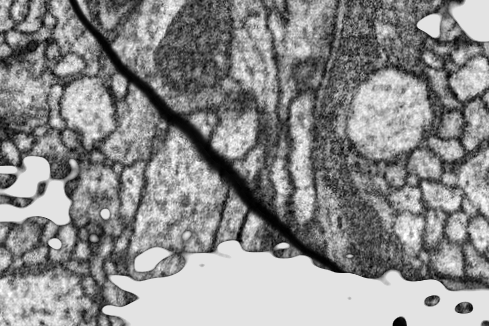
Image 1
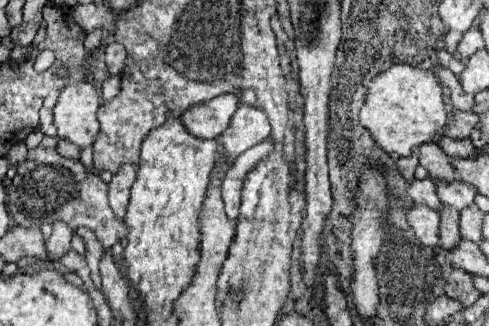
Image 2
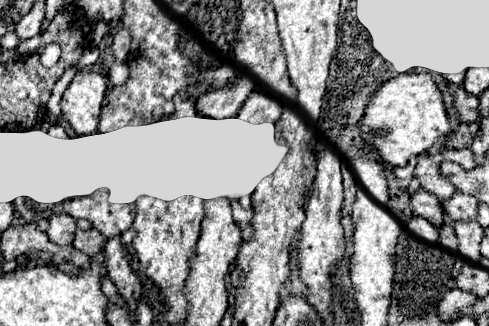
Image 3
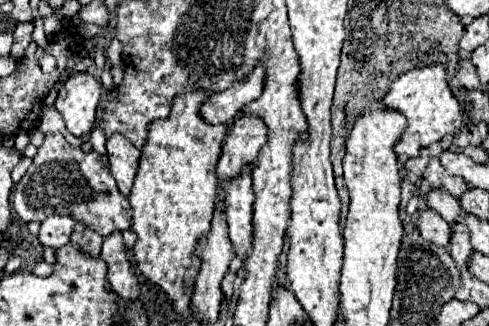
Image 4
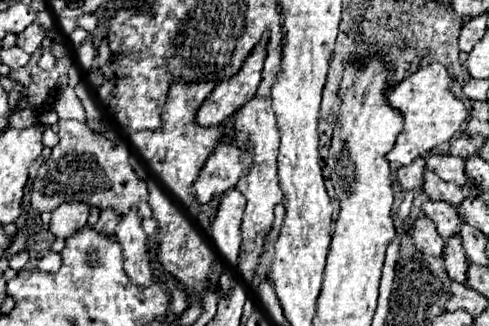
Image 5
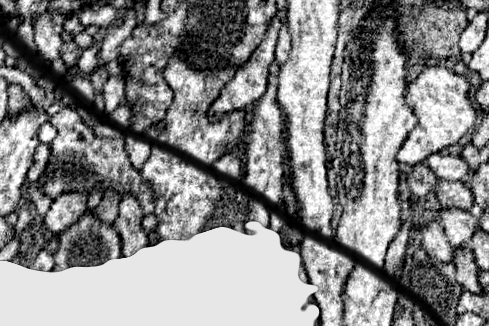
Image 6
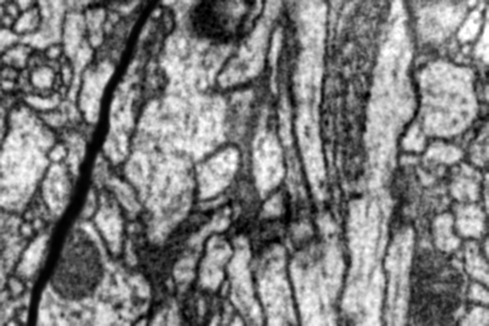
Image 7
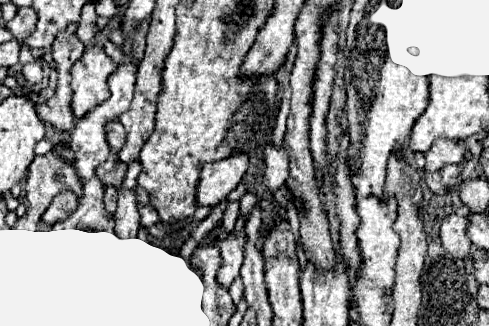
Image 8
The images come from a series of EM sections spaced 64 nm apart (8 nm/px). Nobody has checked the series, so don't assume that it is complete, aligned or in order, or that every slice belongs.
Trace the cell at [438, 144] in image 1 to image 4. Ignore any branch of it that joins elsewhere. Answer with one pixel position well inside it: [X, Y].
[478, 154]

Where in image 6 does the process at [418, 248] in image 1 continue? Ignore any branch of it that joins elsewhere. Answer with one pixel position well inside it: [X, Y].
[434, 235]

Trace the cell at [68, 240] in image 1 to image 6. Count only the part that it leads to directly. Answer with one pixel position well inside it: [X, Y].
[66, 208]

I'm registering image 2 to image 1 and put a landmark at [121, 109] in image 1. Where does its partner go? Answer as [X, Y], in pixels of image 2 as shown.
[109, 121]

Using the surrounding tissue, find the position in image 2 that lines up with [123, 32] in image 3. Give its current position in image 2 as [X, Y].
[115, 43]

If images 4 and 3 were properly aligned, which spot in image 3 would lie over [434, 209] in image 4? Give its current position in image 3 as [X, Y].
[427, 219]

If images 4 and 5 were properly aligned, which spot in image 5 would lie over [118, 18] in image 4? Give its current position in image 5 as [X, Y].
[107, 25]

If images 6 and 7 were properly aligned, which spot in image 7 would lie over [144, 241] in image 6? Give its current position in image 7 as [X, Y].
[123, 245]

